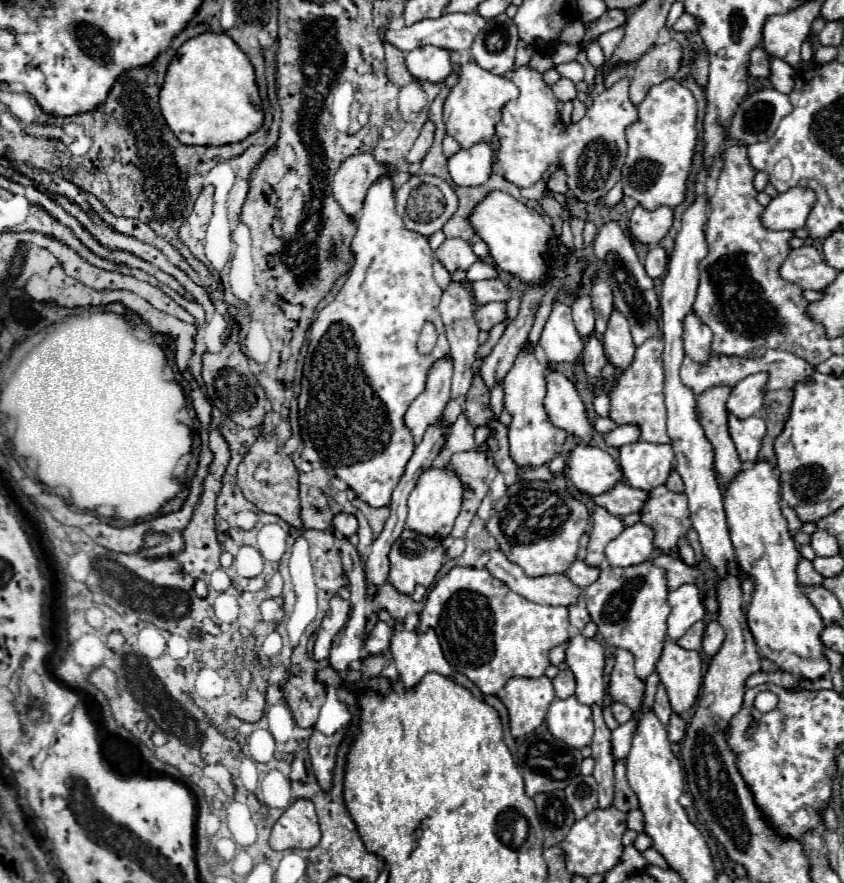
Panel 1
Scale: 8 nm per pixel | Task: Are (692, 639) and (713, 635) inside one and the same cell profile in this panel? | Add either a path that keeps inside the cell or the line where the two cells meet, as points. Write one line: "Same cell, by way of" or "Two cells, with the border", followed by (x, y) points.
Two cells, with the border (701, 652), (702, 639), (707, 625), (707, 621)

